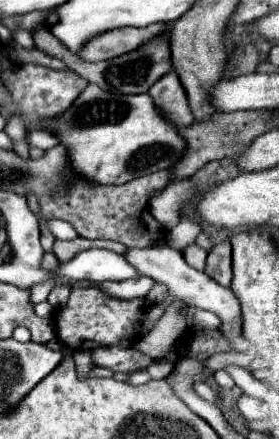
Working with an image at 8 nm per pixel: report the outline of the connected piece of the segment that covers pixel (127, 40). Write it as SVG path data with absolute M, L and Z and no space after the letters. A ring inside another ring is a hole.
M155 23L155 25L149 25L149 27L141 27L141 29L137 29L137 27L113 29L113 31L107 31L103 35L97 35L95 39L91 39L79 51L79 57L83 61L113 59L113 57L119 57L123 53L129 53L129 51L137 49L141 43L145 43L147 39L153 39L161 31L165 31L165 25L161 25L161 23Z

